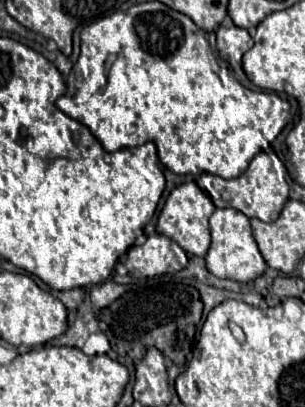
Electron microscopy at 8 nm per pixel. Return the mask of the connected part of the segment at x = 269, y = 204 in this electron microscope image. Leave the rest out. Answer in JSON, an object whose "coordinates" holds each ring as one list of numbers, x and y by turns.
{"coordinates":[[261,151,251,159,247,171,235,179,223,179,211,173,202,173,196,179,197,185,211,197,215,207,231,207,247,217,257,217,261,221,275,221,289,199,287,170,274,152]]}

